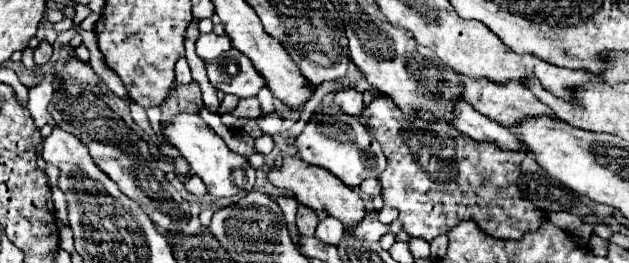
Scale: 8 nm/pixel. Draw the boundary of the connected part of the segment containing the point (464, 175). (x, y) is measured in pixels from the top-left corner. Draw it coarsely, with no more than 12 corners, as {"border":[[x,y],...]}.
{"border":[[371,101],[383,201],[409,237],[519,241],[547,215],[525,153]]}

